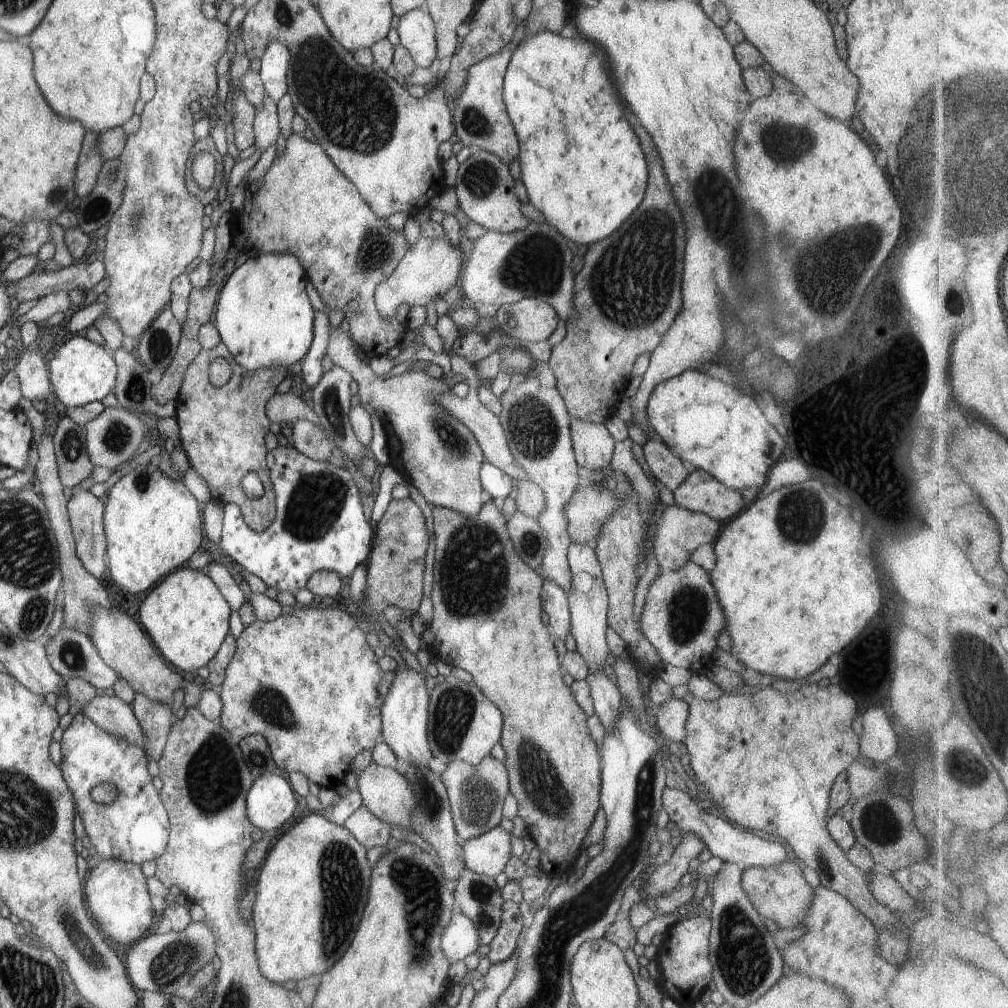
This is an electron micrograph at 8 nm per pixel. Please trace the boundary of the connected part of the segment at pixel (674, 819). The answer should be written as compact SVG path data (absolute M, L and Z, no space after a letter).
M665 787L661 798L662 809L669 817L670 826L676 826L680 832L693 832L695 836L699 836L699 840L707 846L711 855L723 862L733 863L743 870L748 867L769 868L769 866L777 866L791 857L790 851L785 846L777 842L763 840L763 838L755 836L754 833L749 834L741 828L733 828L722 816L697 808L697 802L685 792Z

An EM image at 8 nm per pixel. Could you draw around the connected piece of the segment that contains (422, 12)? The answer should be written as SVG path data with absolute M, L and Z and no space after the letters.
M425 6L399 17L396 32L400 46L409 52L415 67L428 68L436 58L434 24Z

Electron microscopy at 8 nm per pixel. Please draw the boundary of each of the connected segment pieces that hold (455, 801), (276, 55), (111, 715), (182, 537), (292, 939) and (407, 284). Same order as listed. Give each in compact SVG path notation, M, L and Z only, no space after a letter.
M487 755L475 766L453 760L447 764L440 778L450 803L455 833L461 842L484 834L498 825L502 818L503 800L508 794L507 772L499 760Z
M269 40L262 50L259 76L264 92L278 102L286 90L286 70L288 69L289 52L279 40Z
M93 696L85 706L79 710L97 728L106 734L115 736L127 744L143 747L143 732L133 716L130 704L126 704L116 697Z
M149 463L136 466L134 469L122 474L121 478L118 478L113 485L108 486L104 497L103 514L103 529L105 530L105 539L107 542L105 562L106 568L109 569L109 576L111 576L115 585L131 594L139 594L139 592L144 592L147 588L157 585L167 574L170 574L172 570L175 571L176 568L179 568L179 566L183 564L183 562L187 561L201 544L202 521L201 514L199 514L200 507L201 504L195 500L193 495L187 490L187 488L185 488L180 480L175 480L175 478L165 476L157 466L152 466Z
M320 813L303 817L300 822L293 824L287 832L283 832L281 836L273 842L273 846L269 848L269 852L265 854L265 858L256 870L256 884L253 887L255 891L255 900L251 907L251 920L254 940L253 948L255 952L255 960L257 960L258 970L260 974L271 983L282 983L287 980L299 981L308 979L308 977L326 972L349 947L353 940L353 928L359 924L359 918L363 914L363 906L367 900L367 890L369 890L369 872L371 872L371 864L365 859L366 849L350 835L342 826L337 826L328 820L328 816L324 817Z
M419 237L415 244L407 248L389 278L374 289L375 309L381 314L381 318L388 318L399 304L424 307L433 302L436 318L446 315L451 307L443 300L443 295L458 283L457 278L463 262L464 256L460 248L449 246L449 241L445 238Z

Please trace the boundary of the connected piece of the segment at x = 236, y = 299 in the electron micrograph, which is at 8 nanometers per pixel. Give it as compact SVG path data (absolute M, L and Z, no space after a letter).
M268 253L248 258L223 281L215 306L215 329L242 368L288 367L309 349L313 308L306 294L308 279L299 260L291 254Z

